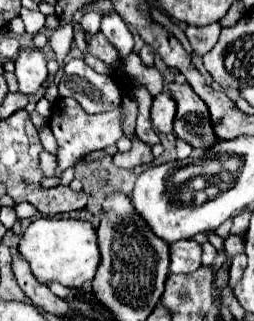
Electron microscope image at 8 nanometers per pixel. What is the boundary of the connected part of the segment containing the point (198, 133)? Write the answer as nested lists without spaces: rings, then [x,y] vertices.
[[[170,82],[168,90],[178,104],[174,134],[192,144],[194,148],[210,148],[212,144],[216,144],[218,138],[214,134],[208,108],[192,90],[192,86],[188,82]]]

